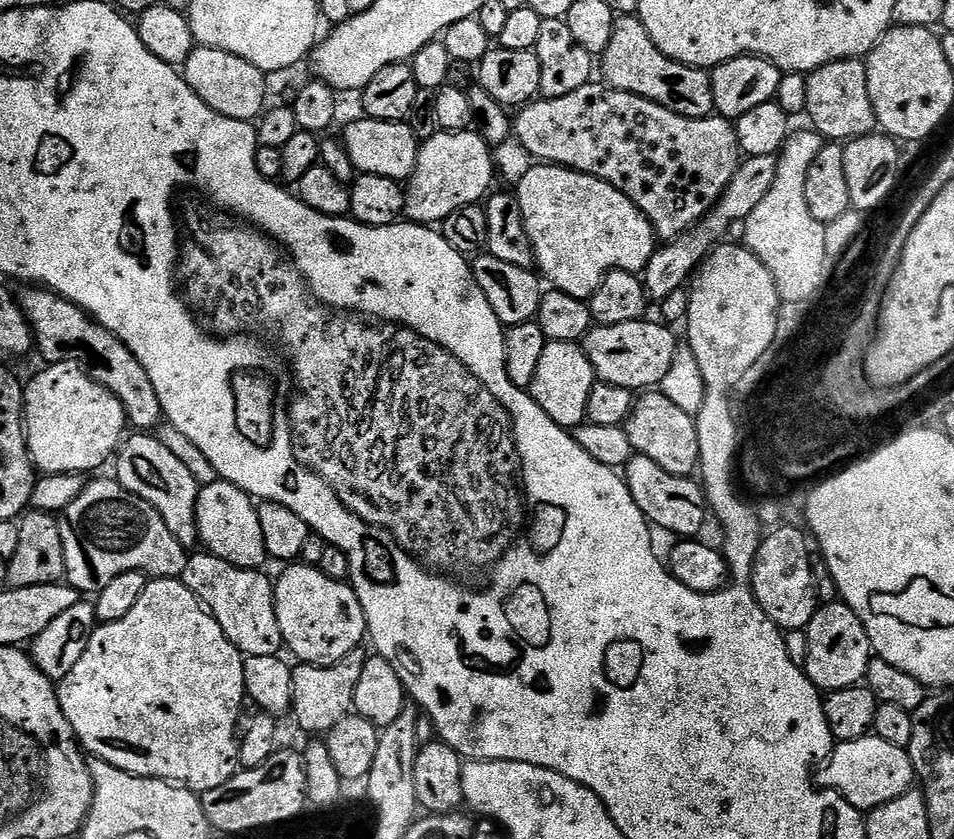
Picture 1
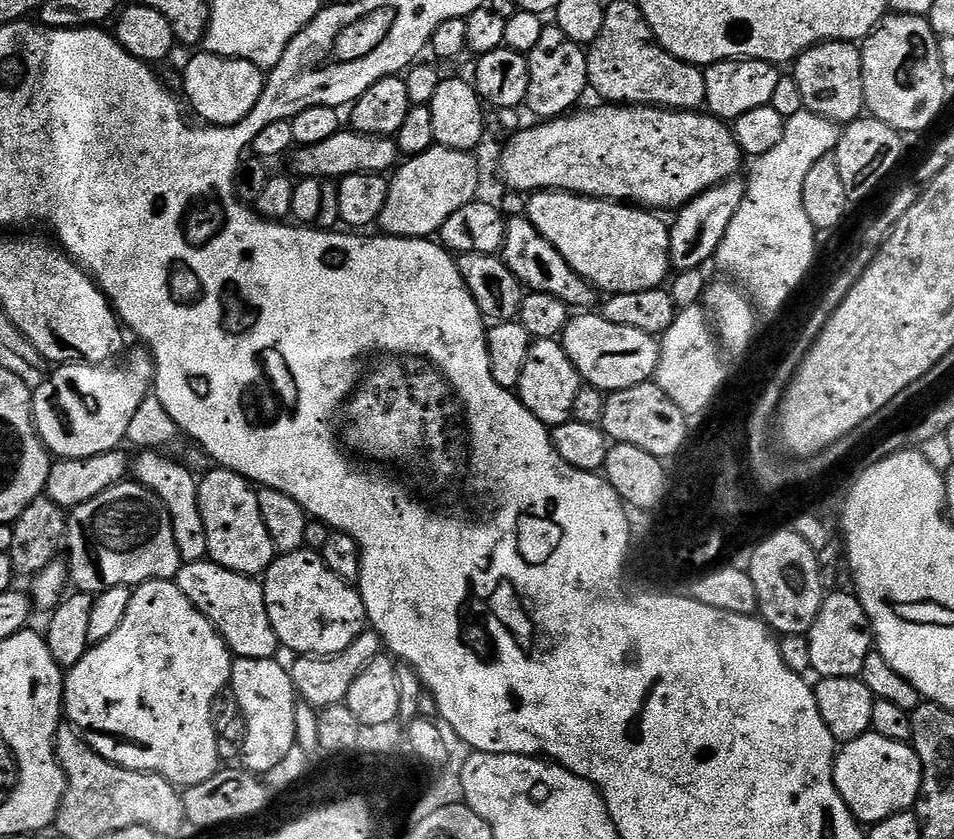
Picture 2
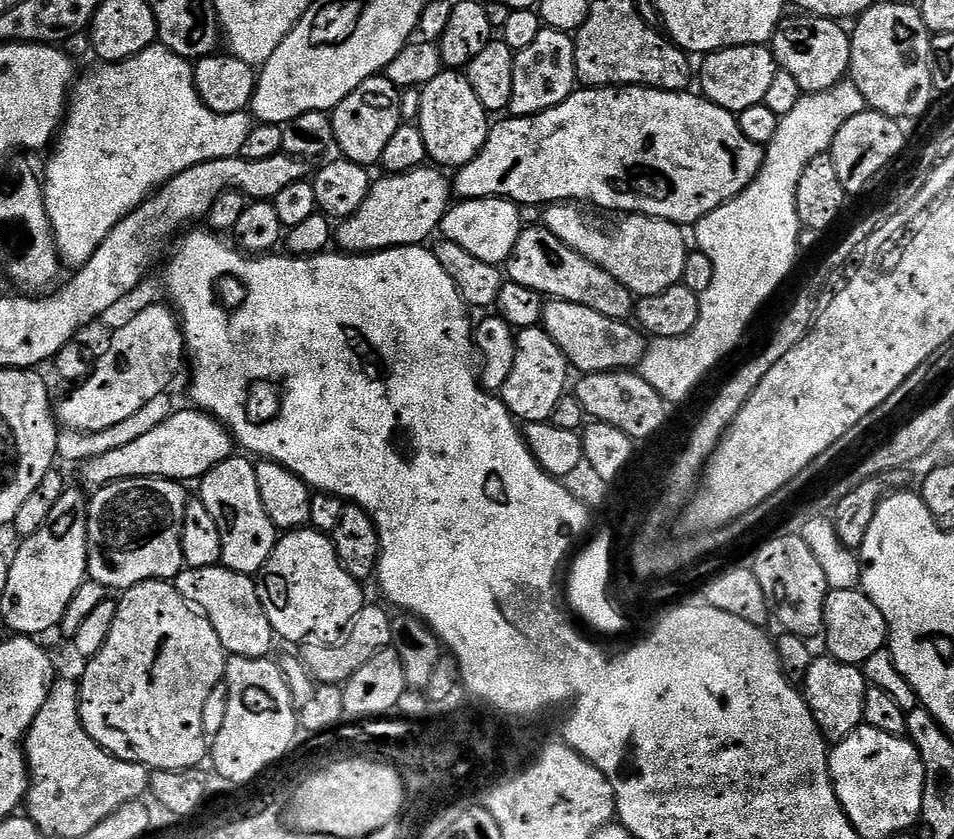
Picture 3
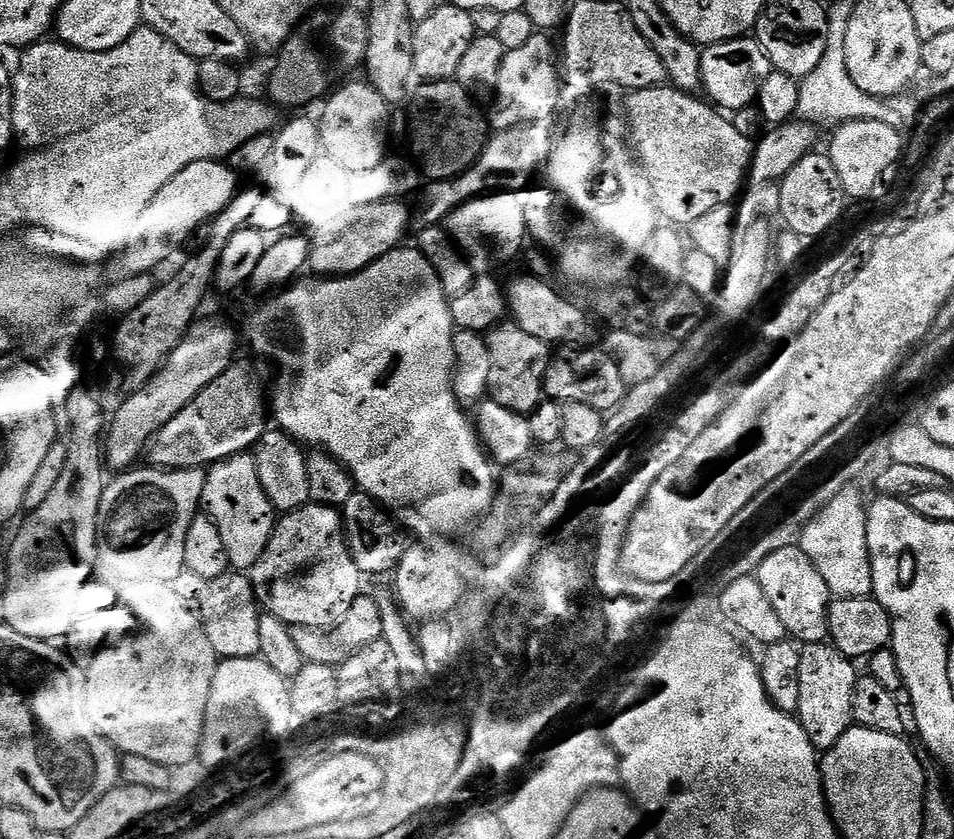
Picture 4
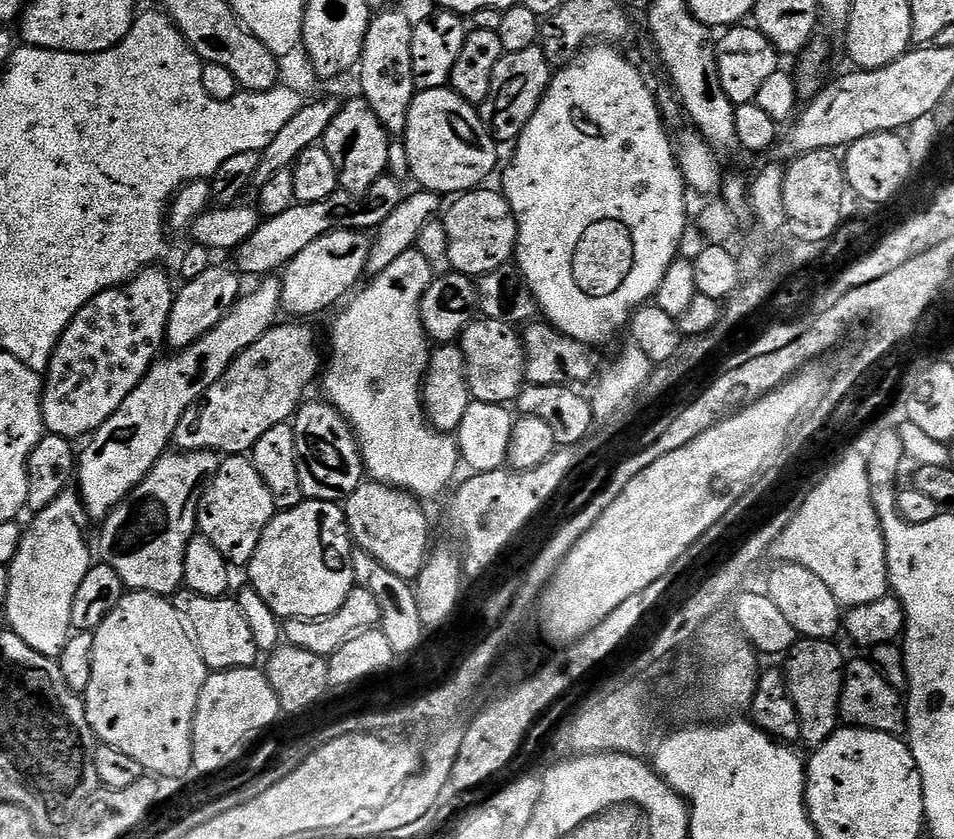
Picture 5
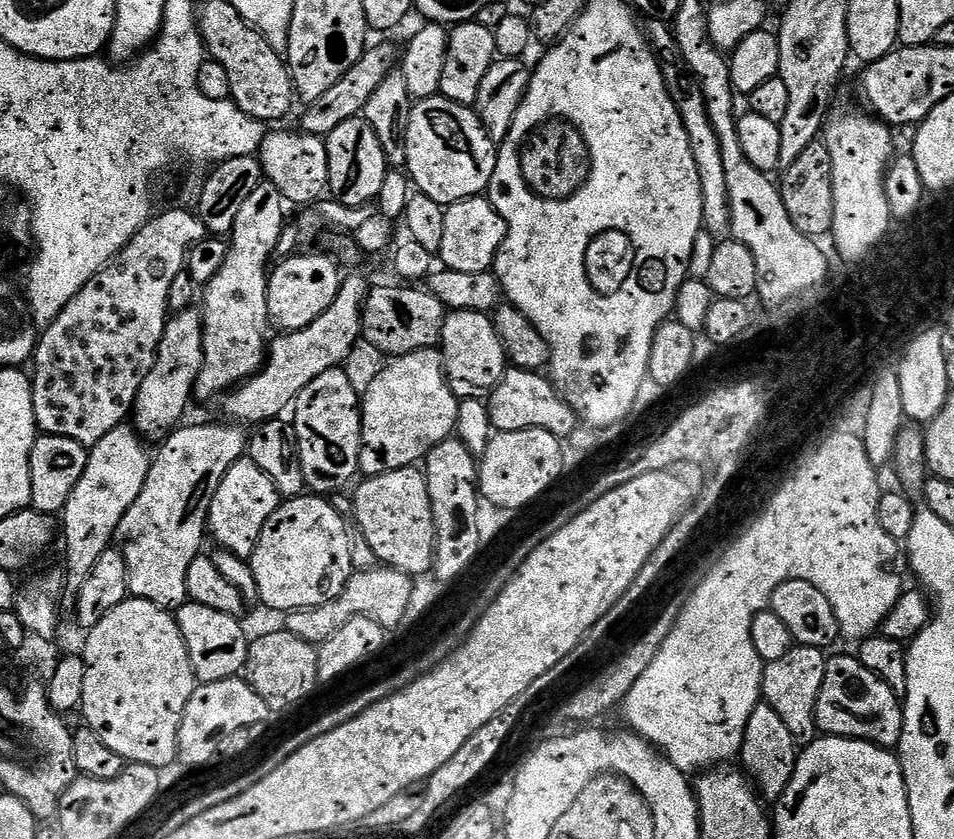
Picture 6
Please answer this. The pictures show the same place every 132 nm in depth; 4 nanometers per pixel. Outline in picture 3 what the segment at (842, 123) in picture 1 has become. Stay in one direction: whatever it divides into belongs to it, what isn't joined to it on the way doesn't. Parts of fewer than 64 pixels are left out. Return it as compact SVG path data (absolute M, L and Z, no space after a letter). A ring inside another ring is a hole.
M792 14L780 21L772 35L770 51L776 59L777 69L792 75L801 93L807 94L830 90L849 75L851 45L849 29L841 21L827 20L825 16Z

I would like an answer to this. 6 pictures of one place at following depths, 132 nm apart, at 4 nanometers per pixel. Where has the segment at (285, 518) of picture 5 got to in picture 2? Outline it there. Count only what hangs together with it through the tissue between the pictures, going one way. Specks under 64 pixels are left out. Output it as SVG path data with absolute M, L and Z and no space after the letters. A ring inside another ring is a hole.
M301 550L277 555L263 573L266 610L281 645L292 654L333 656L365 631L364 603L349 581L338 578L326 566L319 551Z

